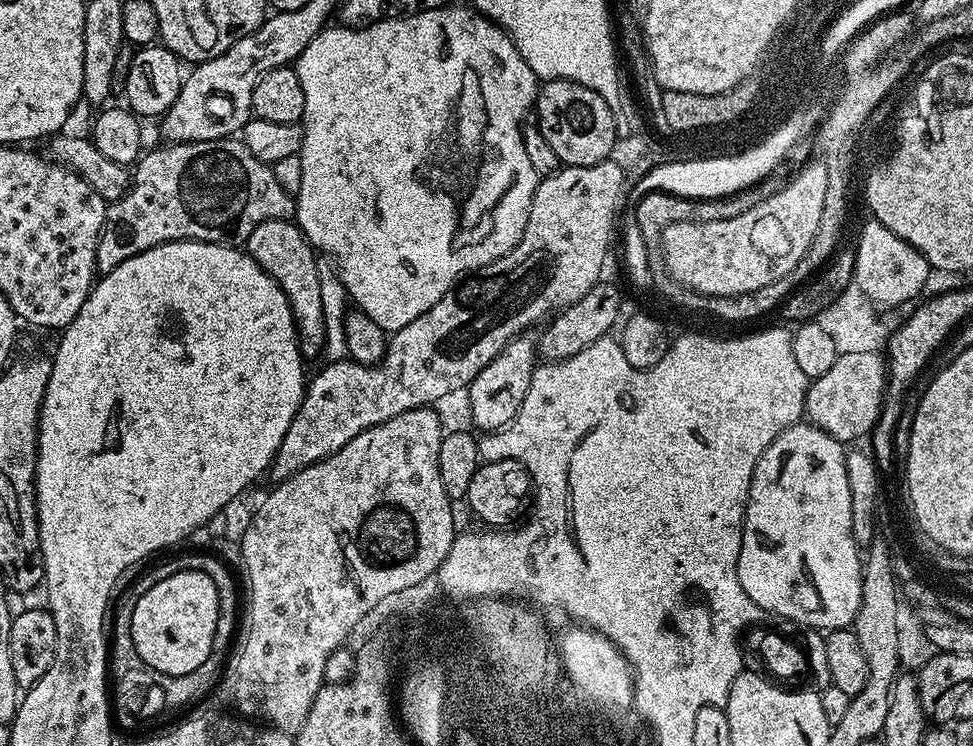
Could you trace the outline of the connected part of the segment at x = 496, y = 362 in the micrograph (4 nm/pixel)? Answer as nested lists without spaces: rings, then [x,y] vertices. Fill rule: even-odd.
[[[531,335],[517,336],[475,376],[468,387],[473,427],[480,432],[496,432],[508,427],[526,398],[538,364],[538,346]]]

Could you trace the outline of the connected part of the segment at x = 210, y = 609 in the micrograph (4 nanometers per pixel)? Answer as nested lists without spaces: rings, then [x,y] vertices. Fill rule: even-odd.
[[[186,570],[162,578],[162,582],[149,584],[137,595],[132,611],[130,635],[136,653],[154,670],[171,676],[196,673],[198,666],[213,659],[216,627],[220,617],[218,590],[210,574]]]

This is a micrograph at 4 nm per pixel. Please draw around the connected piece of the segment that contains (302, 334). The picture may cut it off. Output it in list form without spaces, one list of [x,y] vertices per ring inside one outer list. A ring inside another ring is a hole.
[[[271,220],[254,226],[246,245],[249,256],[254,257],[258,266],[278,282],[290,302],[292,316],[296,319],[296,334],[300,352],[305,358],[319,357],[324,351],[324,319],[322,318],[322,293],[318,283],[318,256],[308,243],[300,225],[292,220]]]

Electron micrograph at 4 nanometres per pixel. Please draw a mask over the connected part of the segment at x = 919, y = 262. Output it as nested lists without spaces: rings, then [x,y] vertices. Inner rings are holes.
[[[874,218],[860,232],[856,240],[856,273],[854,279],[862,286],[866,298],[881,308],[896,308],[907,300],[915,301],[920,291],[928,284],[930,265],[914,246],[910,246],[898,234],[886,230]]]

